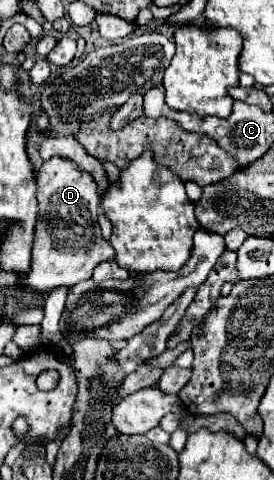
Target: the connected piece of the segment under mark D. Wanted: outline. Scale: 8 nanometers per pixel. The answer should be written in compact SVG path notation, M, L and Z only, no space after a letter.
M61 156L45 160L37 172L37 200L39 222L33 246L31 274L25 276L27 286L41 294L49 294L49 290L57 286L71 288L77 282L89 280L97 264L115 258L113 248L107 240L103 240L101 228L97 224L99 192L89 172Z

